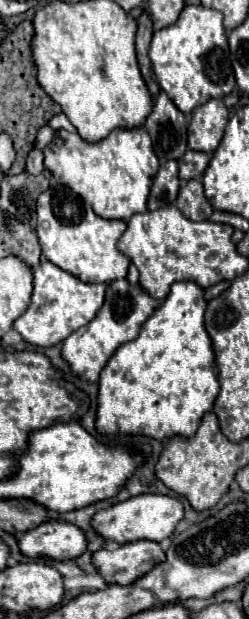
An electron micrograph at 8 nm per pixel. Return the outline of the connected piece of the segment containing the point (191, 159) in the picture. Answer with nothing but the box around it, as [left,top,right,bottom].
[178,150,210,182]

